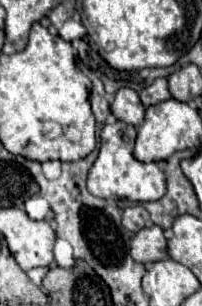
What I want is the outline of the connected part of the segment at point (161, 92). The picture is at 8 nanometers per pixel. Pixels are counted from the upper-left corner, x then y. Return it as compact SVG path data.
M157 78L151 86L141 90L139 96L141 96L141 102L145 106L153 106L153 104L159 104L163 100L169 100L171 94L169 94L169 88L167 88L167 80L165 78Z

